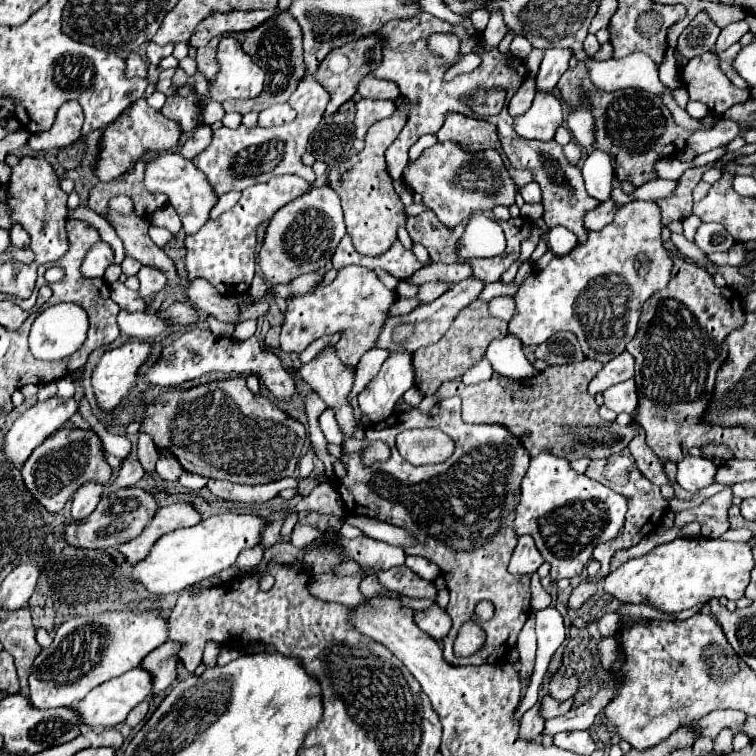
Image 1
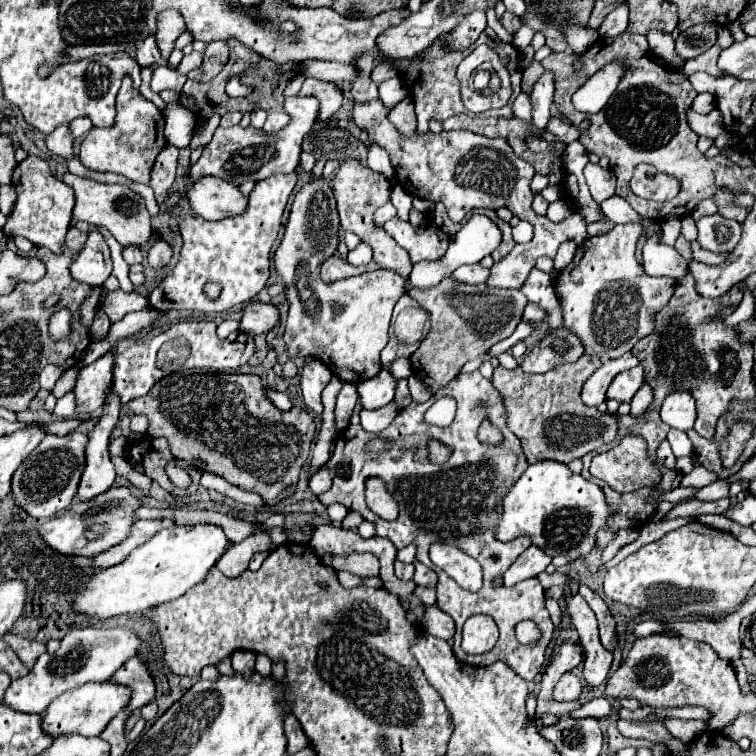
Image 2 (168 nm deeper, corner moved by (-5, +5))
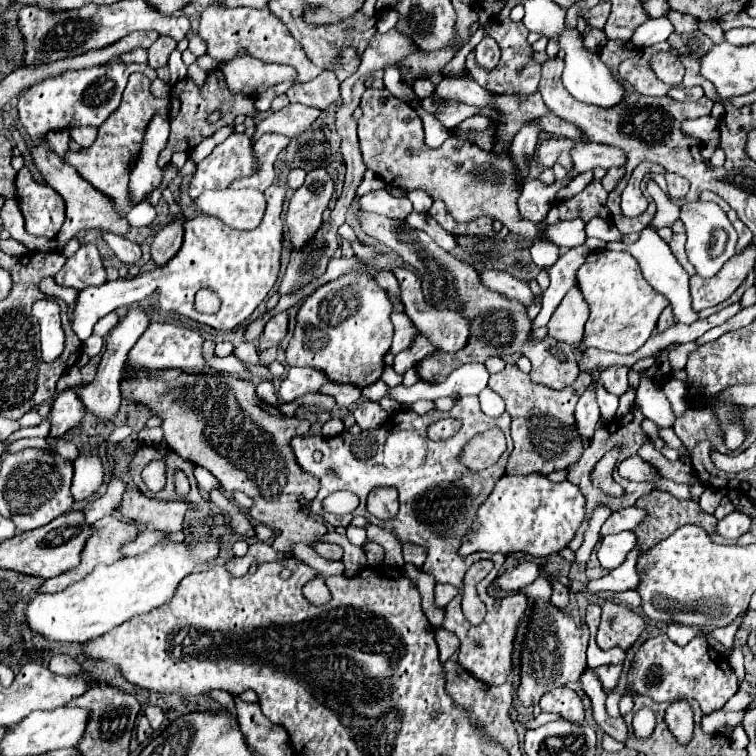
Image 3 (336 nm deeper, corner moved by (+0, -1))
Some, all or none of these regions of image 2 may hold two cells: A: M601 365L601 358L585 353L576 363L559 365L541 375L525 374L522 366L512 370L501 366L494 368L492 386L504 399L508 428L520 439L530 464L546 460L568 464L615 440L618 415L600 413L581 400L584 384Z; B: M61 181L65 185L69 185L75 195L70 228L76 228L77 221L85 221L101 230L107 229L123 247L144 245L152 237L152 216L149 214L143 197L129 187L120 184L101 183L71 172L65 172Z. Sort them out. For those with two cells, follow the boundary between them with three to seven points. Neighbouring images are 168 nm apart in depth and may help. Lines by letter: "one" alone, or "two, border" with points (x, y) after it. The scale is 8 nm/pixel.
A: one
B: one

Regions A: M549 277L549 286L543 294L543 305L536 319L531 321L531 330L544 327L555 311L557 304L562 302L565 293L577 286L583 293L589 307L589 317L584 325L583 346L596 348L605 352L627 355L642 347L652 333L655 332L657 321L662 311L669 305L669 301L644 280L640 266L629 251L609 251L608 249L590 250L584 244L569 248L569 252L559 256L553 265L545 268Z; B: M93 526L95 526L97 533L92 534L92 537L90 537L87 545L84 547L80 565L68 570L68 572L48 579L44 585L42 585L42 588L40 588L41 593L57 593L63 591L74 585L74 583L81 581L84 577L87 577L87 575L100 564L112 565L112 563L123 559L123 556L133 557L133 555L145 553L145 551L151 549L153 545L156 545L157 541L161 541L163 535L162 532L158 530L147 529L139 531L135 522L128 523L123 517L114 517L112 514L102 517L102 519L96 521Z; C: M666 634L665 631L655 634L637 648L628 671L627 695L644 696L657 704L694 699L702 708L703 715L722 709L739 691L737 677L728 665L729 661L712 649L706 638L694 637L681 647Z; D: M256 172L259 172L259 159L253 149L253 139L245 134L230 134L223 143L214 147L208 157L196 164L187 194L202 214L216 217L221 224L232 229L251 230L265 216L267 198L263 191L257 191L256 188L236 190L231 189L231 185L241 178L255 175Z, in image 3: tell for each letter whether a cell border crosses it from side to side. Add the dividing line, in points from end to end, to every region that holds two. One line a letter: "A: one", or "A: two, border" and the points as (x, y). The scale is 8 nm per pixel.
A: two, border (591, 250), (575, 271), (577, 285)
B: two, border (141, 531), (121, 549), (123, 555)
C: one
D: two, border (230, 188), (207, 189), (193, 200)

